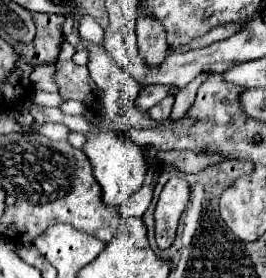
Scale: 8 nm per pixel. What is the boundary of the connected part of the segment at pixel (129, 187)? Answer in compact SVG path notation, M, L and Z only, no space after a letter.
M105 131L97 135L87 135L87 145L83 149L87 159L91 161L93 167L93 177L101 185L101 199L105 201L107 207L121 207L127 203L127 199L141 189L147 165L143 159L141 147L131 143L129 139L121 139L121 135L115 131Z

